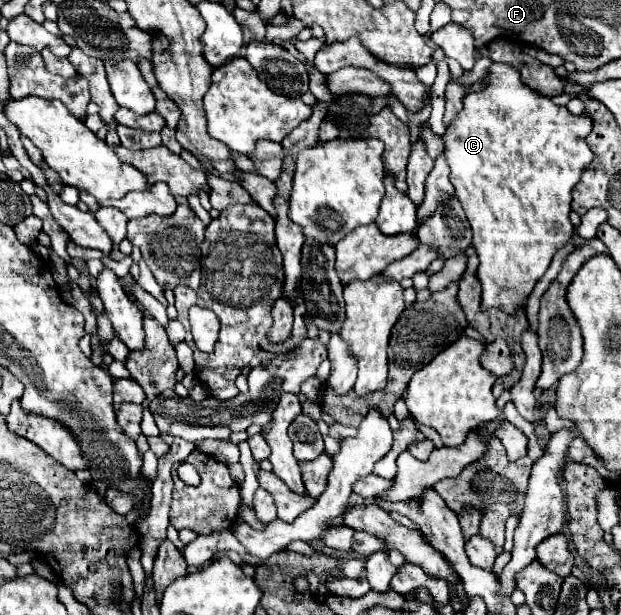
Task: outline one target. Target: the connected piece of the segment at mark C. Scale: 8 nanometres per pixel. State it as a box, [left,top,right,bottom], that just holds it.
[443,63,593,315]

